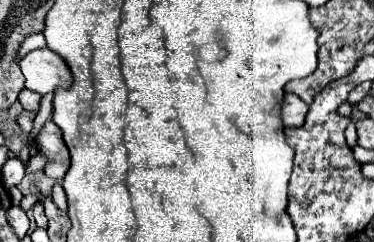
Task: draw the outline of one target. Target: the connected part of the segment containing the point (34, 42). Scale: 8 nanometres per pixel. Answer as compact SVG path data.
M36 33L36 35L32 35L32 37L28 37L28 39L24 41L24 47L20 49L20 53L26 55L28 51L32 51L32 49L42 49L42 47L46 47L44 35L42 35L42 33Z

